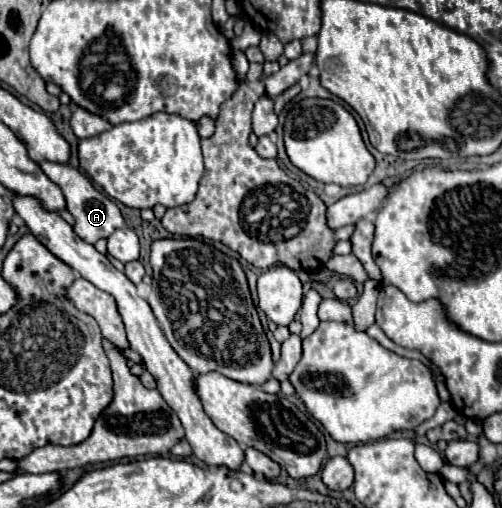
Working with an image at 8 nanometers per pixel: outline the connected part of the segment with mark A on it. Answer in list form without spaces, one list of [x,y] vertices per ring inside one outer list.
[[[42,162],[40,164],[42,172],[60,186],[60,190],[64,192],[66,204],[68,204],[68,212],[76,218],[76,226],[74,232],[88,244],[96,244],[96,240],[100,238],[108,238],[114,230],[124,228],[124,216],[120,214],[116,202],[112,198],[108,198],[106,194],[102,194],[92,182],[86,182],[86,174],[82,174],[80,170],[74,170],[68,164],[52,164],[52,162]]]

